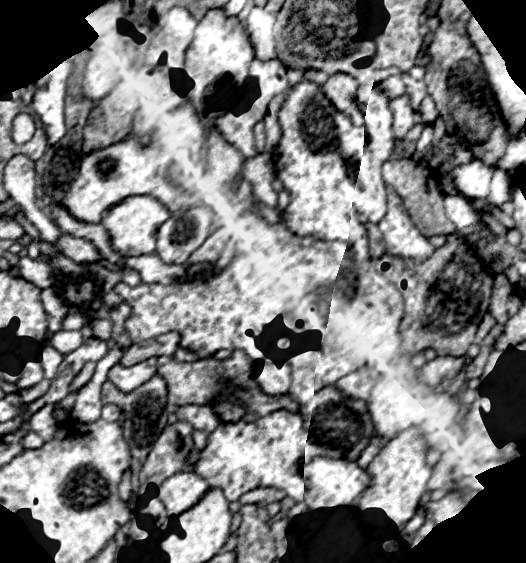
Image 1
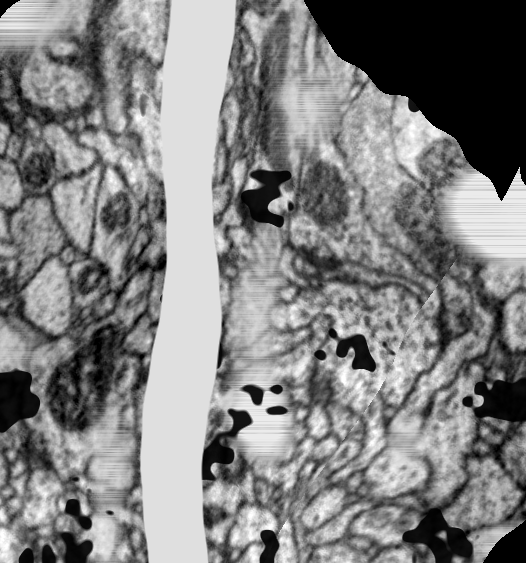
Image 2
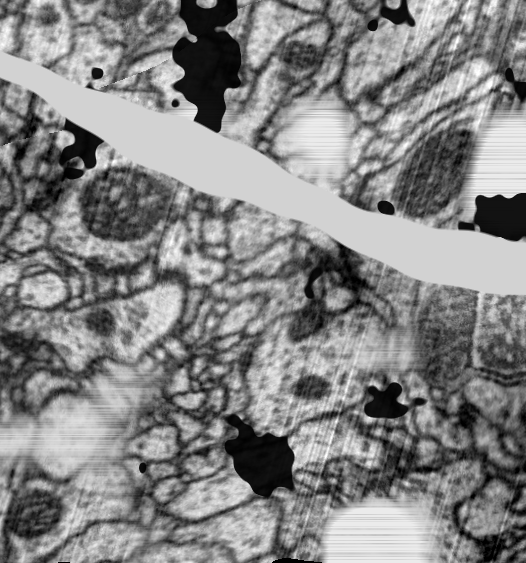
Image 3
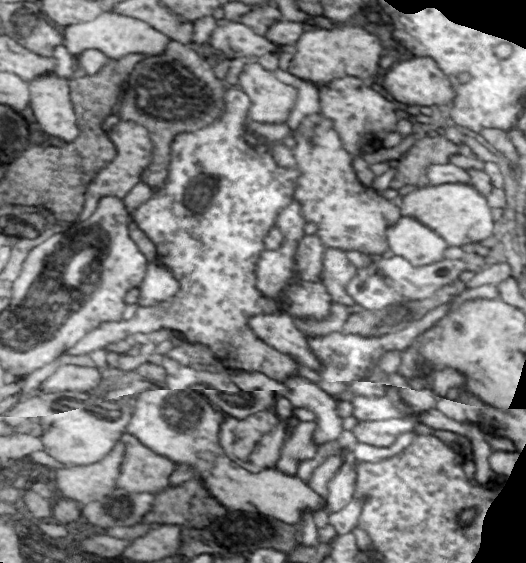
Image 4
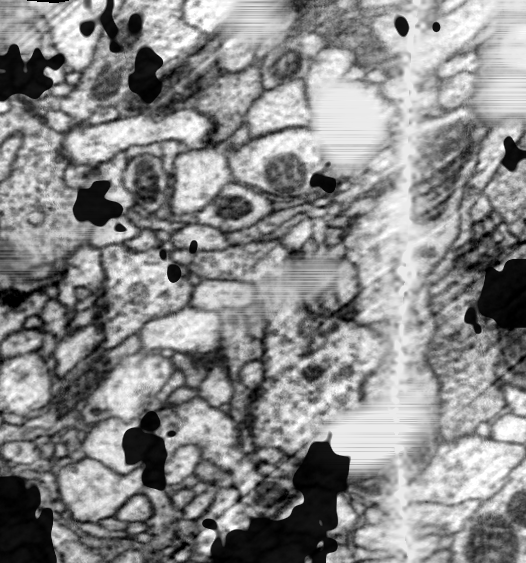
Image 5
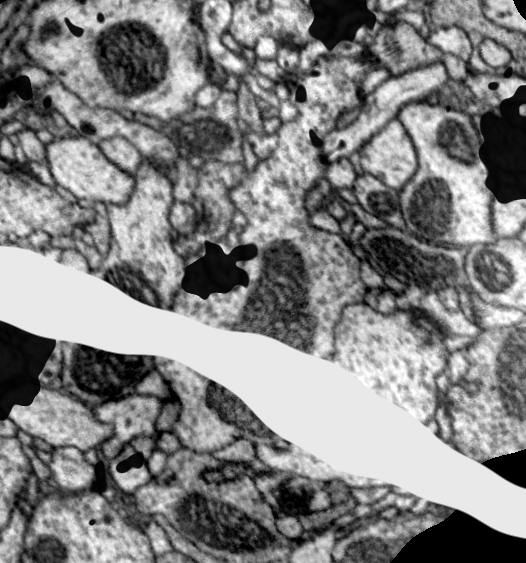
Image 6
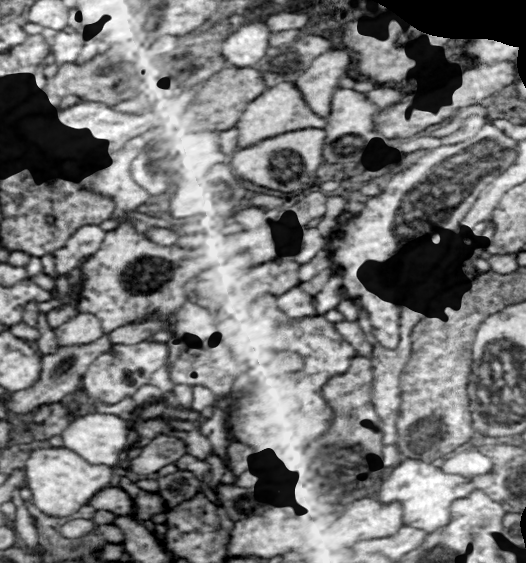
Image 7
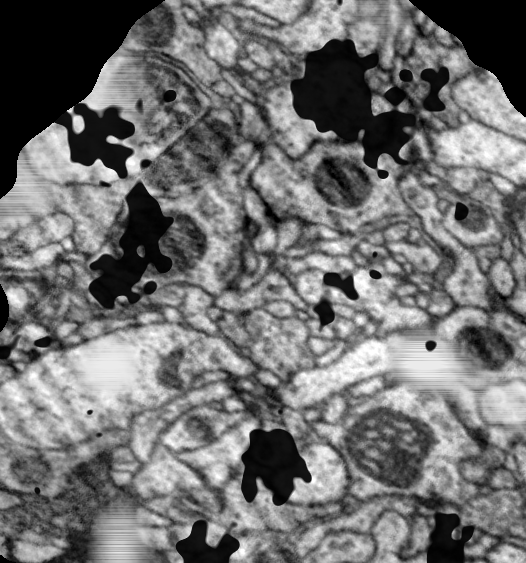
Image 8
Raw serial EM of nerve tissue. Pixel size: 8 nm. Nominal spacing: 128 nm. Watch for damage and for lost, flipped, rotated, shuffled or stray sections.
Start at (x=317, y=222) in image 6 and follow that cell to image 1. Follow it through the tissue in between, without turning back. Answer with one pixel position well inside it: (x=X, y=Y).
(x=228, y=256)

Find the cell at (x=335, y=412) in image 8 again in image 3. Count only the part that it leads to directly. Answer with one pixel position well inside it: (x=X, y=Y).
(x=178, y=252)

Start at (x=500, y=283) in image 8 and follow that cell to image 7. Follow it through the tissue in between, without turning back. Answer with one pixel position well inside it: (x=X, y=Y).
(x=100, y=438)

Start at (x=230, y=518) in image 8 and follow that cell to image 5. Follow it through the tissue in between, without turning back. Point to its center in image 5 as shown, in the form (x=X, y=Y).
(x=227, y=102)

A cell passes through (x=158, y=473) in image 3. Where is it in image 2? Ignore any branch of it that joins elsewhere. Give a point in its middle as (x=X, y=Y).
(x=336, y=529)

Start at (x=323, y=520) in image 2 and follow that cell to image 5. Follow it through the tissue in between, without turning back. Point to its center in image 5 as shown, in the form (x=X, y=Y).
(x=139, y=510)

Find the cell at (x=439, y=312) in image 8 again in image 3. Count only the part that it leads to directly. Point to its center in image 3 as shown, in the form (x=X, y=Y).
(x=148, y=364)

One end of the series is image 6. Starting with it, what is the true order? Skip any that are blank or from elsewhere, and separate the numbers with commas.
6, 1, 4, 5, 7, 2, 3, 8

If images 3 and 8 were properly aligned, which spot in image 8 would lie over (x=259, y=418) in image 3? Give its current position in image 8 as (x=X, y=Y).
(x=391, y=188)

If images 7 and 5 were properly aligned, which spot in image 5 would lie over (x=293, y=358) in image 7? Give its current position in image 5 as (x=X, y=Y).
(x=319, y=365)

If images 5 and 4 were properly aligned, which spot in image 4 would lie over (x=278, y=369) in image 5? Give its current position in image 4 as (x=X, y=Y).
(x=245, y=232)

